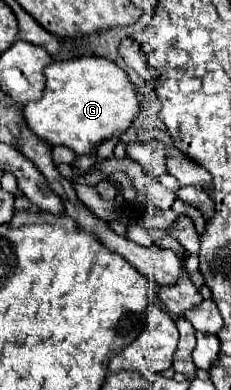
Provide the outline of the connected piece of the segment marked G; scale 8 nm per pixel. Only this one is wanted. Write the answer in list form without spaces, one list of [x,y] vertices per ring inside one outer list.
[[[83,56],[75,60],[63,60],[63,62],[51,62],[45,66],[45,90],[43,98],[37,102],[29,102],[23,106],[25,122],[29,130],[39,138],[45,140],[51,146],[65,146],[71,148],[77,156],[91,156],[97,152],[97,146],[109,138],[119,138],[133,122],[141,108],[141,98],[127,78],[127,74],[113,64],[111,60],[105,58],[95,58],[95,56]]]

